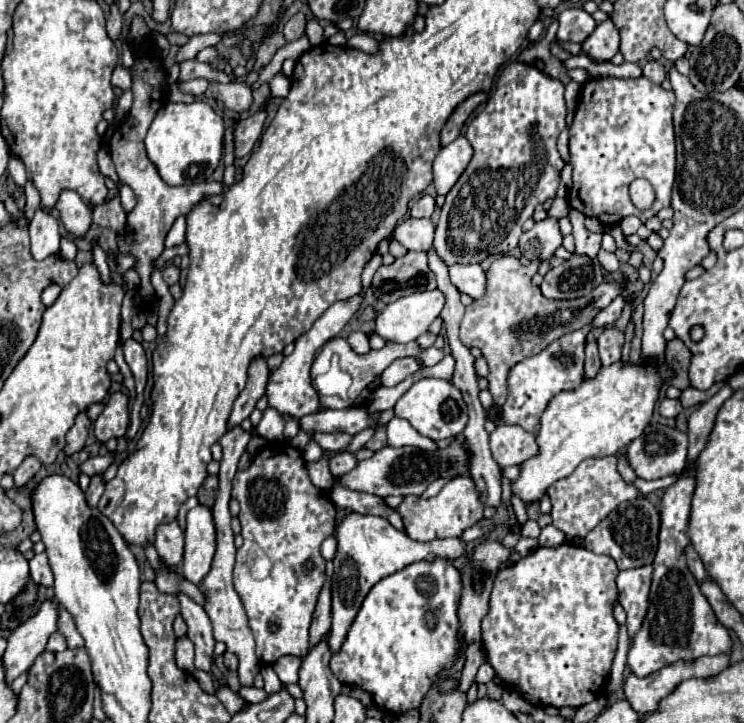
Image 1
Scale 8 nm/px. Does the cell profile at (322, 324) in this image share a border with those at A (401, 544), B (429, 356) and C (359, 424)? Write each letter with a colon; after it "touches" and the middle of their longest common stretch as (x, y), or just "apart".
A: apart
B: touches (317, 353)
C: touches (310, 413)

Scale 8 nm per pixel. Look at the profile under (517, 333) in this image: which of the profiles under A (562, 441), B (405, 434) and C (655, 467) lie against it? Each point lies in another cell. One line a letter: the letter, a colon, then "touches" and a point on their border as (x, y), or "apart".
A: apart
B: apart
C: apart

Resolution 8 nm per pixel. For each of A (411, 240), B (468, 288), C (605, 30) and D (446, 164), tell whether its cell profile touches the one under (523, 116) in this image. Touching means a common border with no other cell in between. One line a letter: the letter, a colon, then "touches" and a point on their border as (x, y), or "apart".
A: touches (432, 234)
B: touches (463, 264)
C: apart
D: touches (466, 165)

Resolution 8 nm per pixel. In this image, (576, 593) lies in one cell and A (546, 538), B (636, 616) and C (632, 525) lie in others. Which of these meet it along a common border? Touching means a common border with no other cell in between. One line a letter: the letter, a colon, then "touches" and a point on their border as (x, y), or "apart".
A: touches (553, 546)
B: touches (616, 585)
C: touches (603, 554)

